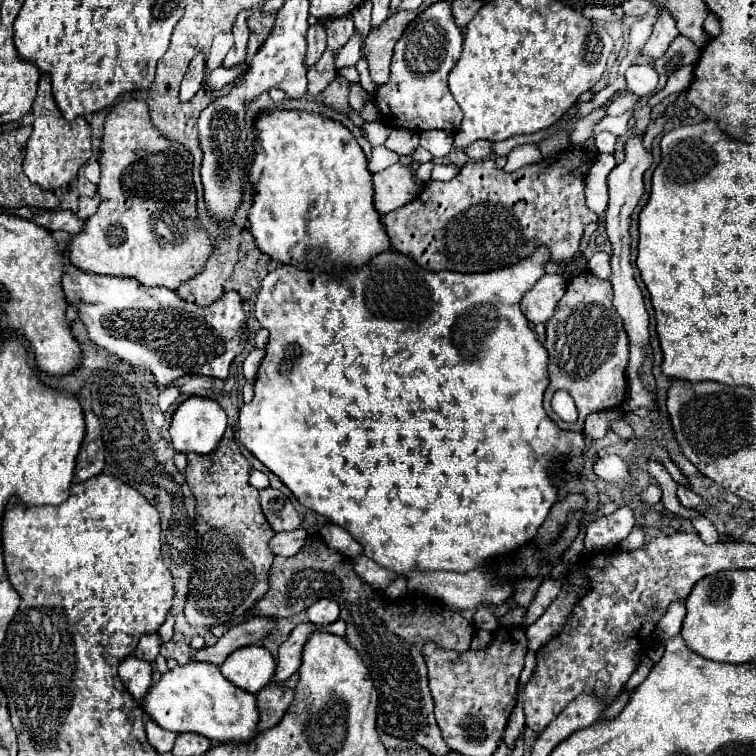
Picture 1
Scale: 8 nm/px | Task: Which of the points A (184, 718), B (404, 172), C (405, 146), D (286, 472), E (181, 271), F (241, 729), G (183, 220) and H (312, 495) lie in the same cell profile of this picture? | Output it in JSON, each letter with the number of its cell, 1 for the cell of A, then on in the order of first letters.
{"A":1,"B":2,"C":3,"D":4,"E":5,"F":1,"G":5,"H":4}

